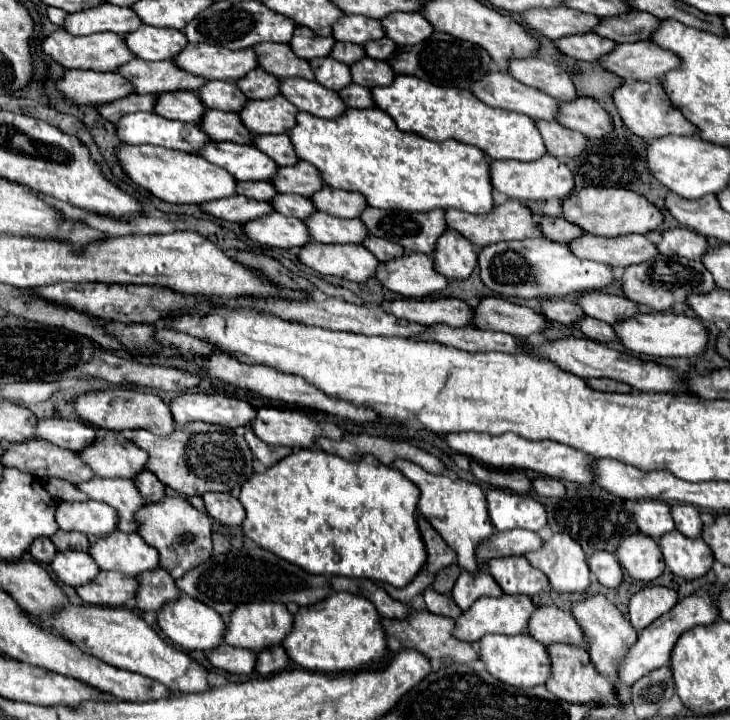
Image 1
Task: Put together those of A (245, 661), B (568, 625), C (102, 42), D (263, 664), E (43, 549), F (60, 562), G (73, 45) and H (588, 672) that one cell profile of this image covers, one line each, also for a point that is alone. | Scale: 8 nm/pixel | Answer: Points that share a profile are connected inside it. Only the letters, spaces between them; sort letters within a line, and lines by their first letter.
A
B
C G
D
E
F
H

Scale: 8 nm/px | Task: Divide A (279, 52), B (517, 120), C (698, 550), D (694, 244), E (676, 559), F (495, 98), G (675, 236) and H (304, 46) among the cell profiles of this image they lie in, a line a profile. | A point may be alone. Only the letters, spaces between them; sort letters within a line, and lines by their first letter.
A
B
C E
D G
F
H

